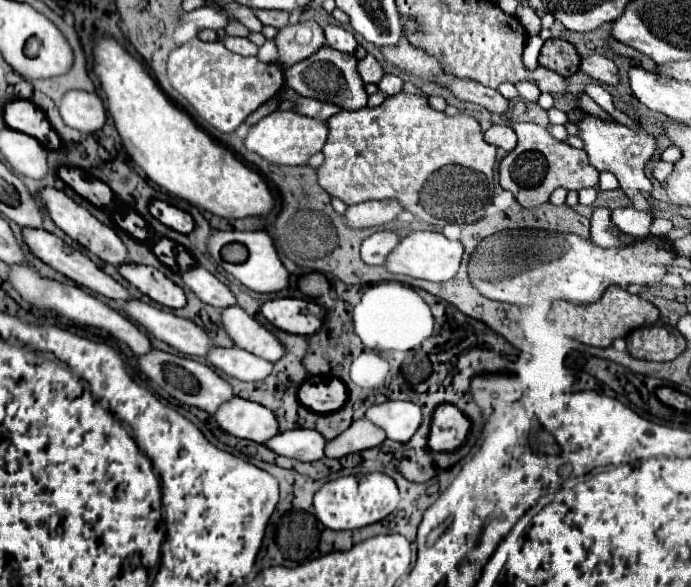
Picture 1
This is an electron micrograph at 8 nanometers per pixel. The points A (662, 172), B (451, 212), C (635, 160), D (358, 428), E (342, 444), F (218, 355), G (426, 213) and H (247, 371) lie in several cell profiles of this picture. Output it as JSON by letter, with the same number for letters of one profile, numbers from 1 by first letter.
{"A":1,"B":2,"C":3,"D":4,"E":4,"F":5,"G":2,"H":5}

